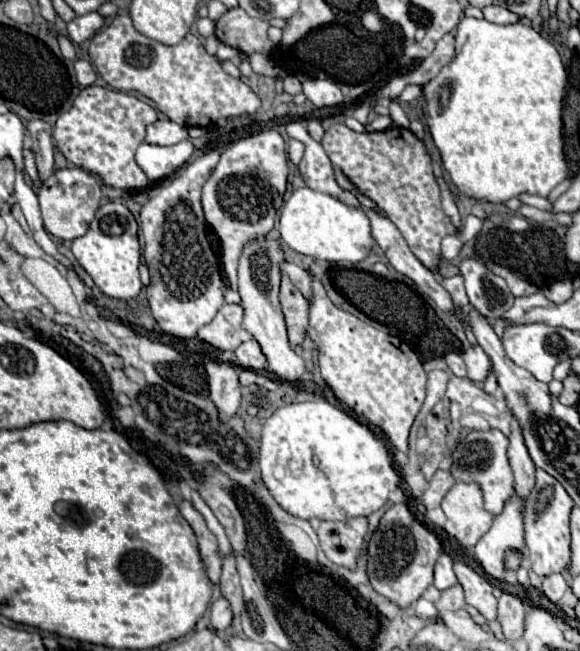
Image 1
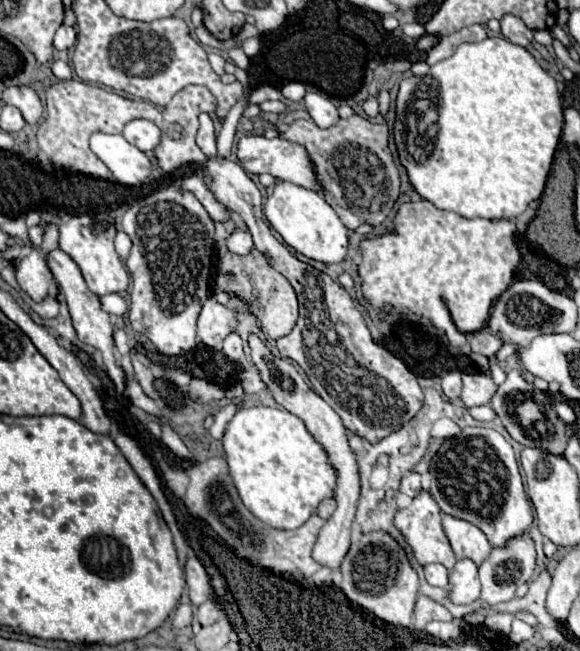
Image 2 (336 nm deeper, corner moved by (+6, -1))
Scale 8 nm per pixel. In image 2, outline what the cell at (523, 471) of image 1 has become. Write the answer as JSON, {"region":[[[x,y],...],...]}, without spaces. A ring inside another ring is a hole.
{"region":[[[521,535],[511,539],[505,547],[493,549],[491,555],[479,567],[481,581],[481,599],[489,605],[497,605],[515,597],[515,589],[521,583],[527,583],[535,571],[535,545],[529,535]]]}

